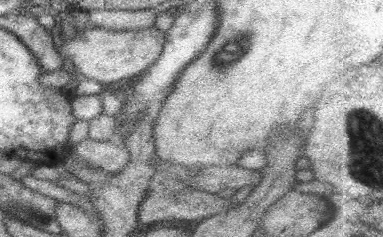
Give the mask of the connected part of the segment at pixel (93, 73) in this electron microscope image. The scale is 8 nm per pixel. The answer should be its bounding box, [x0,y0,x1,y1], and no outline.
[59,25,166,86]

